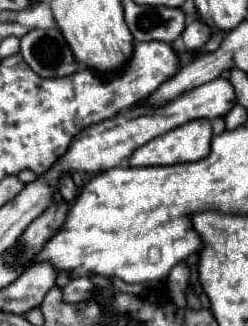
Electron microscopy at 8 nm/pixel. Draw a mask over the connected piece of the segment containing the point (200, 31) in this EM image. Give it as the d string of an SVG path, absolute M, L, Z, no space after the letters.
M200 20L190 22L182 32L182 40L188 50L198 50L200 46L204 46L204 42L208 42L208 38L210 38L210 28Z

